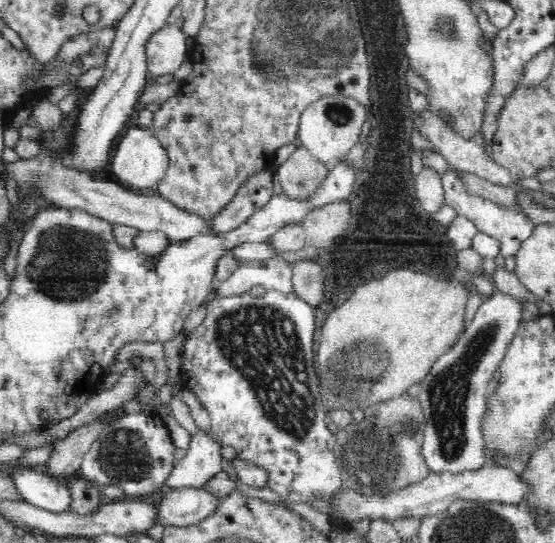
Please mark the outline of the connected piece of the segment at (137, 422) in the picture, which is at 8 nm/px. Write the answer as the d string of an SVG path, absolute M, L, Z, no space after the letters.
M139 409L103 424L85 453L80 473L83 478L101 486L115 484L132 499L162 489L175 470L175 449L164 420L153 411Z

